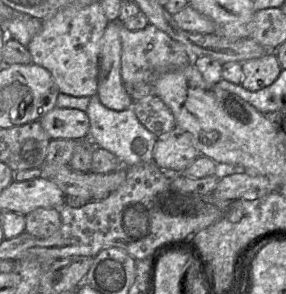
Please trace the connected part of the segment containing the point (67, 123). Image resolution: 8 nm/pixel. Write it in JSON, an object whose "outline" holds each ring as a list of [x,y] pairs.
{"outline":[[[56,106],[43,115],[39,122],[51,140],[89,138],[89,117],[85,111],[79,109]]]}

